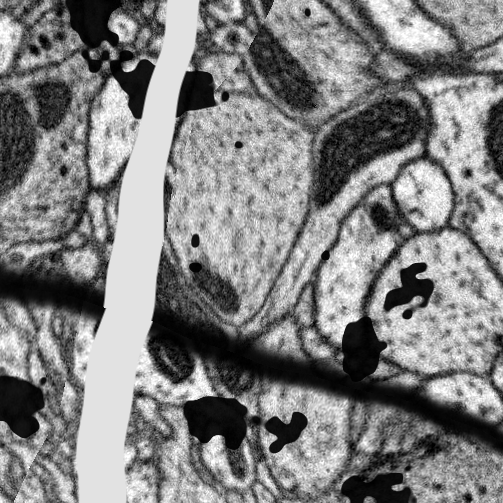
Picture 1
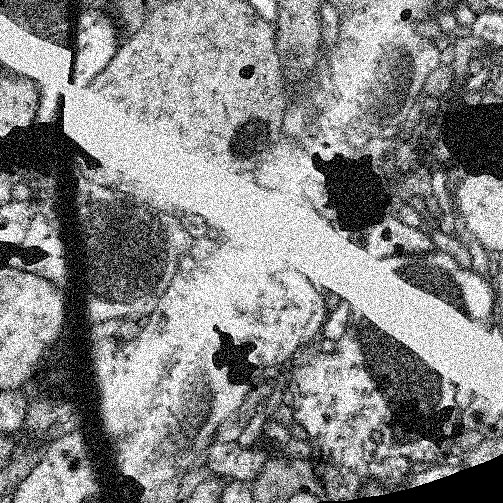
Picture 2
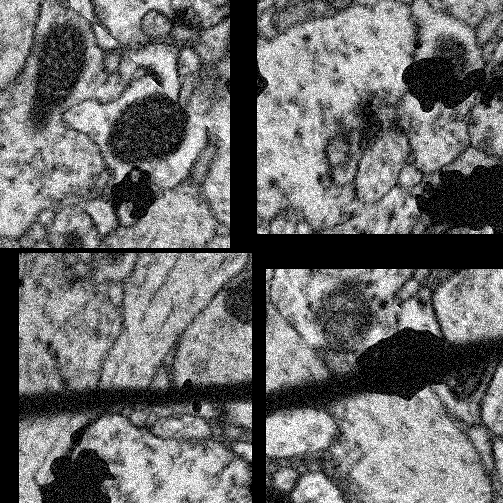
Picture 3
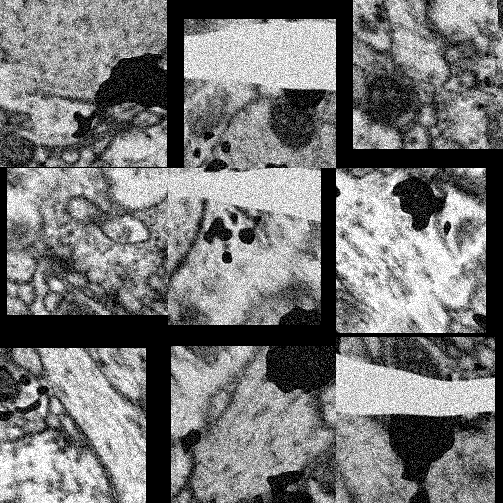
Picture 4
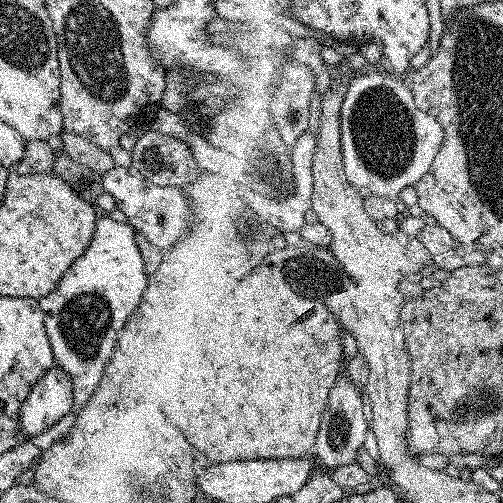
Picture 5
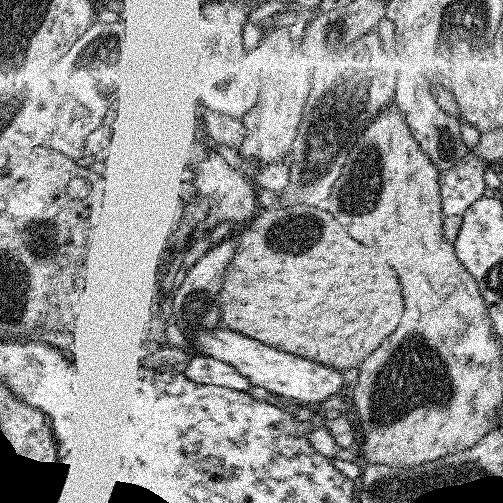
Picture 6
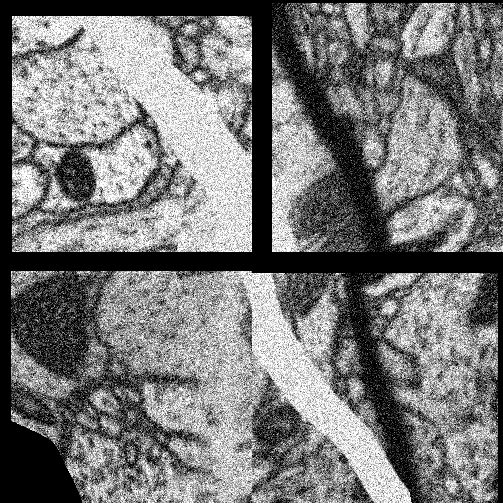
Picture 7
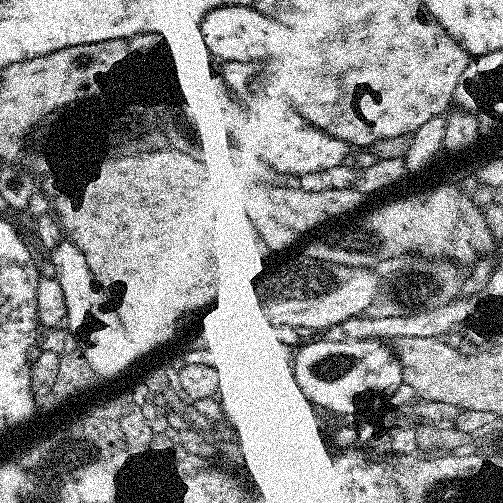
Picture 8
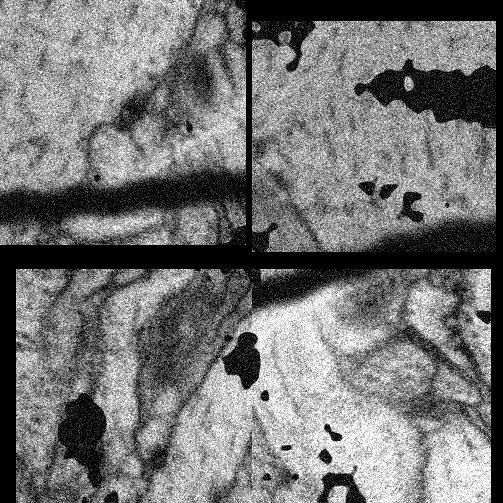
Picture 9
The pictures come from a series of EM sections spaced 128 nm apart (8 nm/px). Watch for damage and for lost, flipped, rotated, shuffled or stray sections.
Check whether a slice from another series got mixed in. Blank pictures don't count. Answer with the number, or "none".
9

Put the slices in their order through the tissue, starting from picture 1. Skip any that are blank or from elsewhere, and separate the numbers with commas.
1, 8, 7, 6, 5, 3, 4, 2

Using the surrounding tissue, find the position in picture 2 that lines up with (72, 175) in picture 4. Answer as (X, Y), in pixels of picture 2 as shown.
(464, 229)

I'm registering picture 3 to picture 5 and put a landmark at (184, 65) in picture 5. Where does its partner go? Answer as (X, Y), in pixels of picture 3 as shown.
(356, 57)

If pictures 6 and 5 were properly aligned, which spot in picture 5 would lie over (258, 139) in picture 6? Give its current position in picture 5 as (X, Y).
(349, 209)

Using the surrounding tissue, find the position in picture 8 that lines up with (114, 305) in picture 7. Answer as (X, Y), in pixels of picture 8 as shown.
(147, 175)

